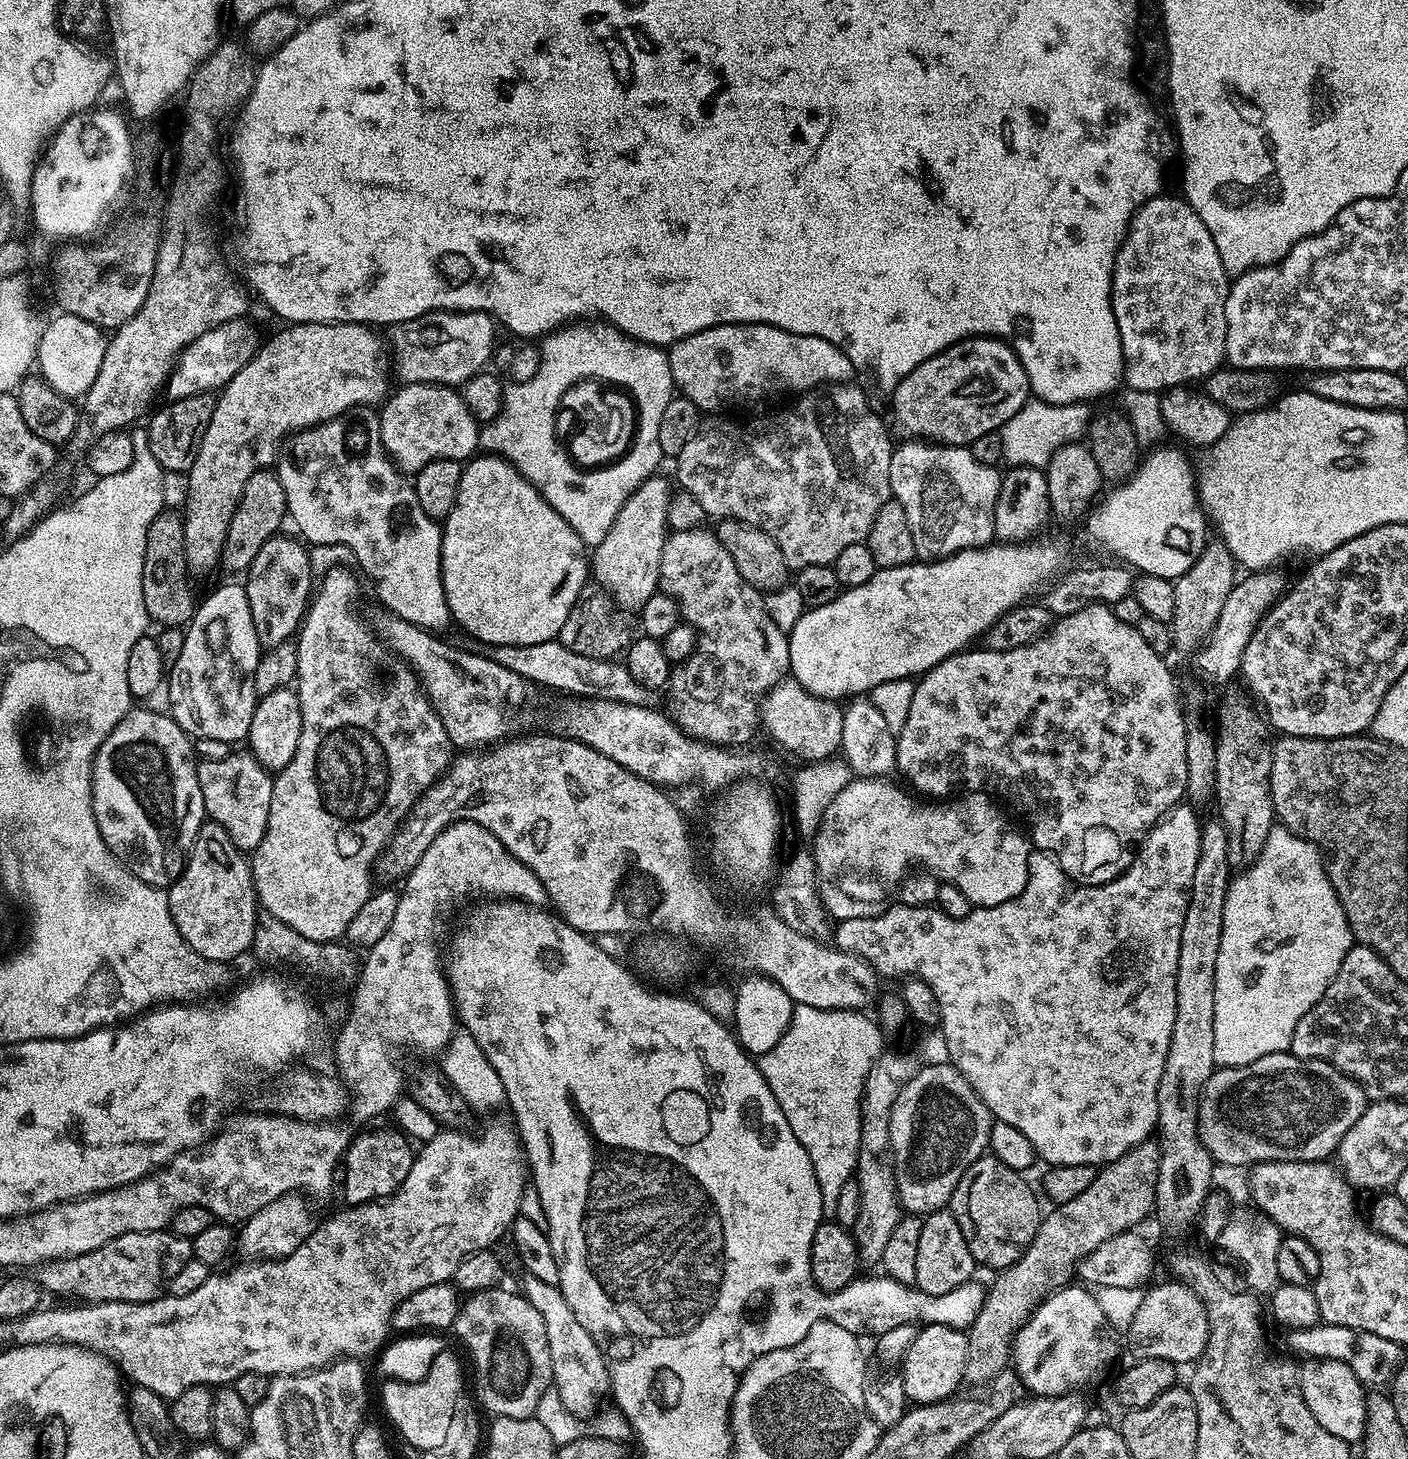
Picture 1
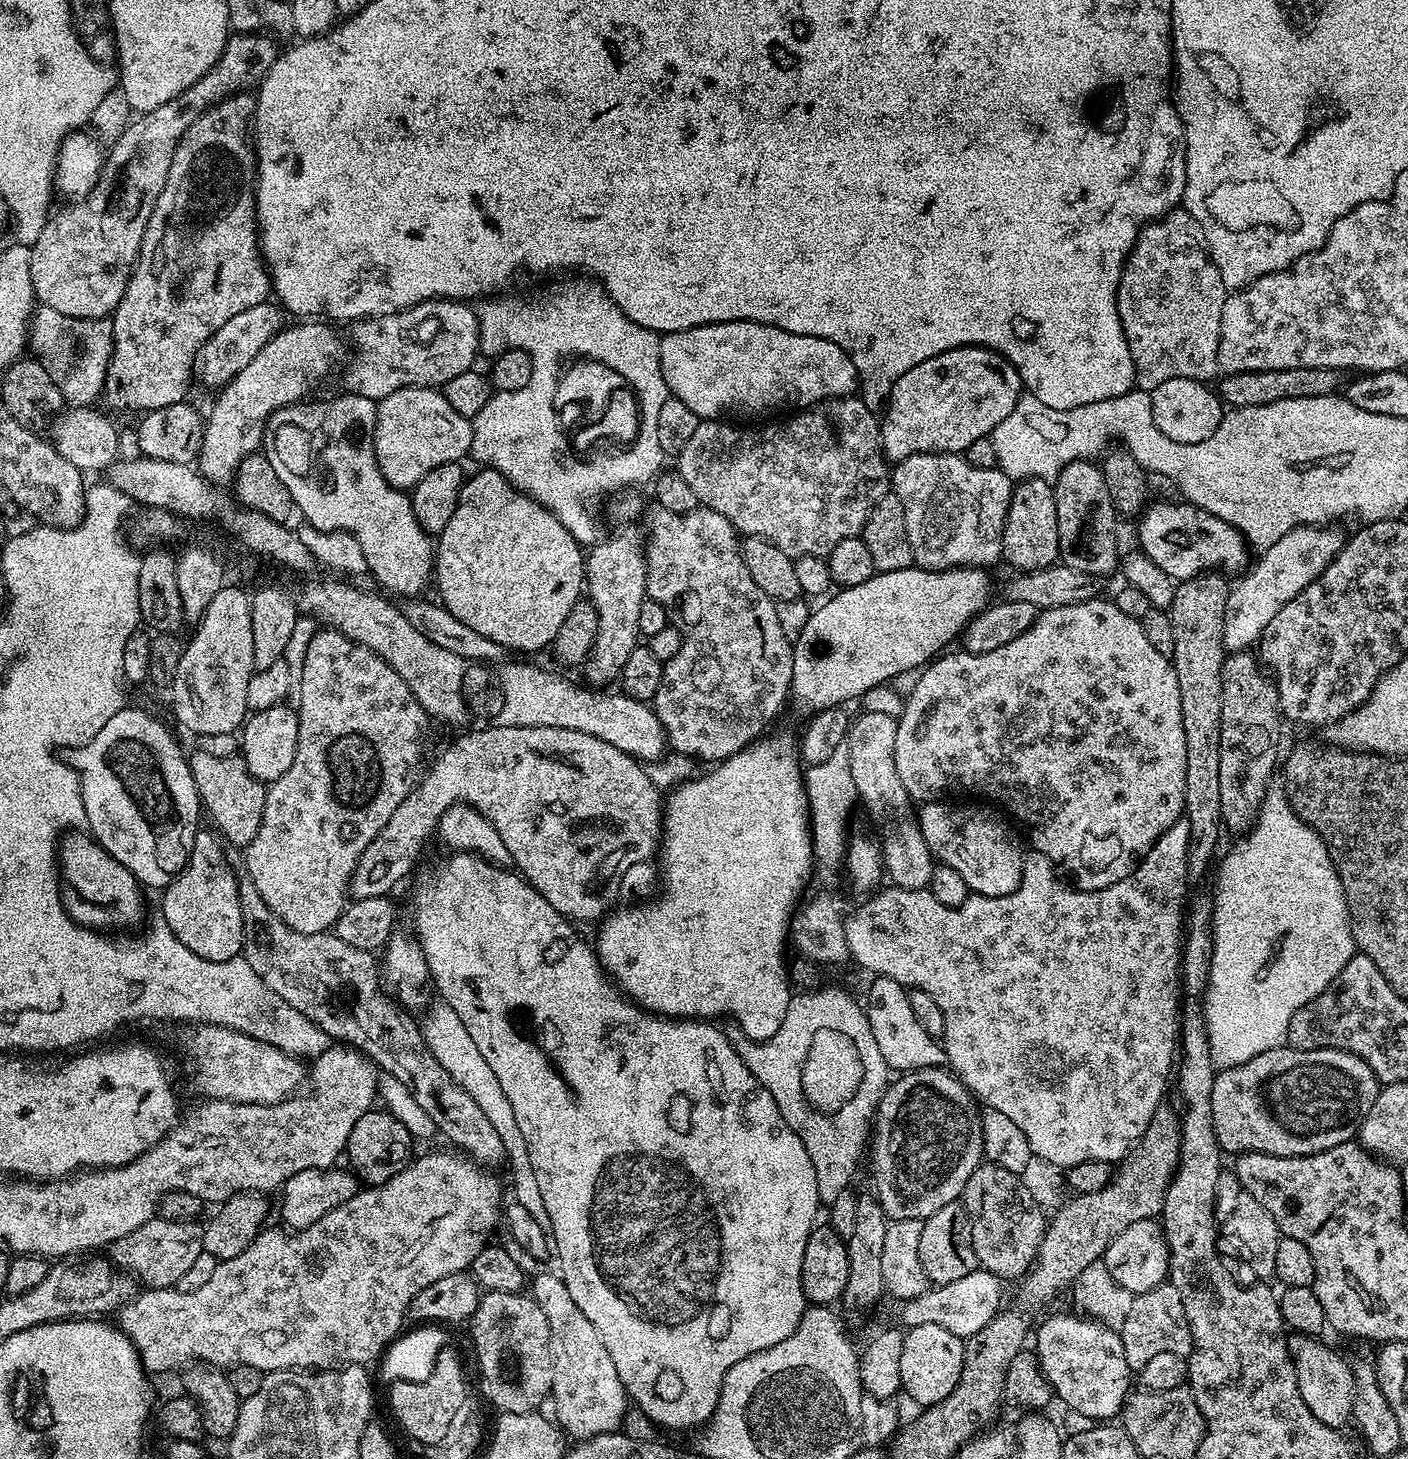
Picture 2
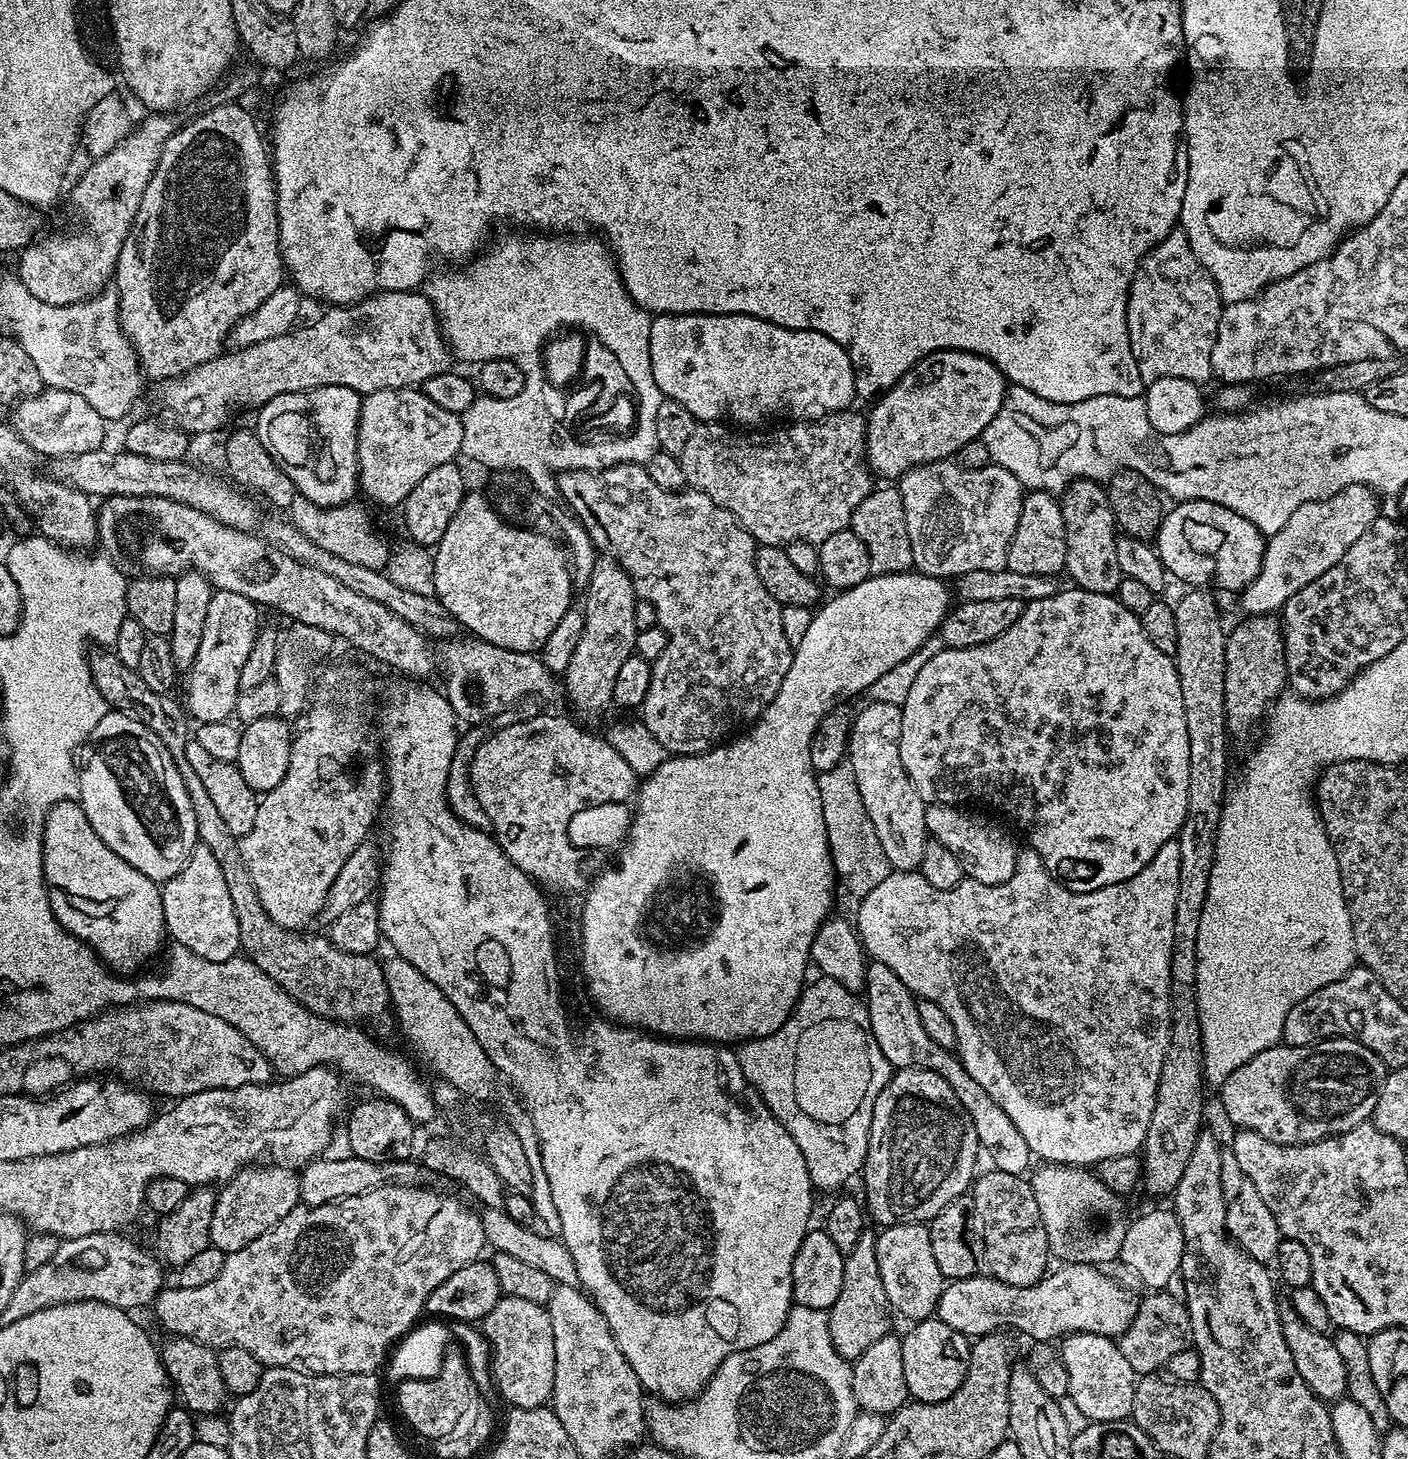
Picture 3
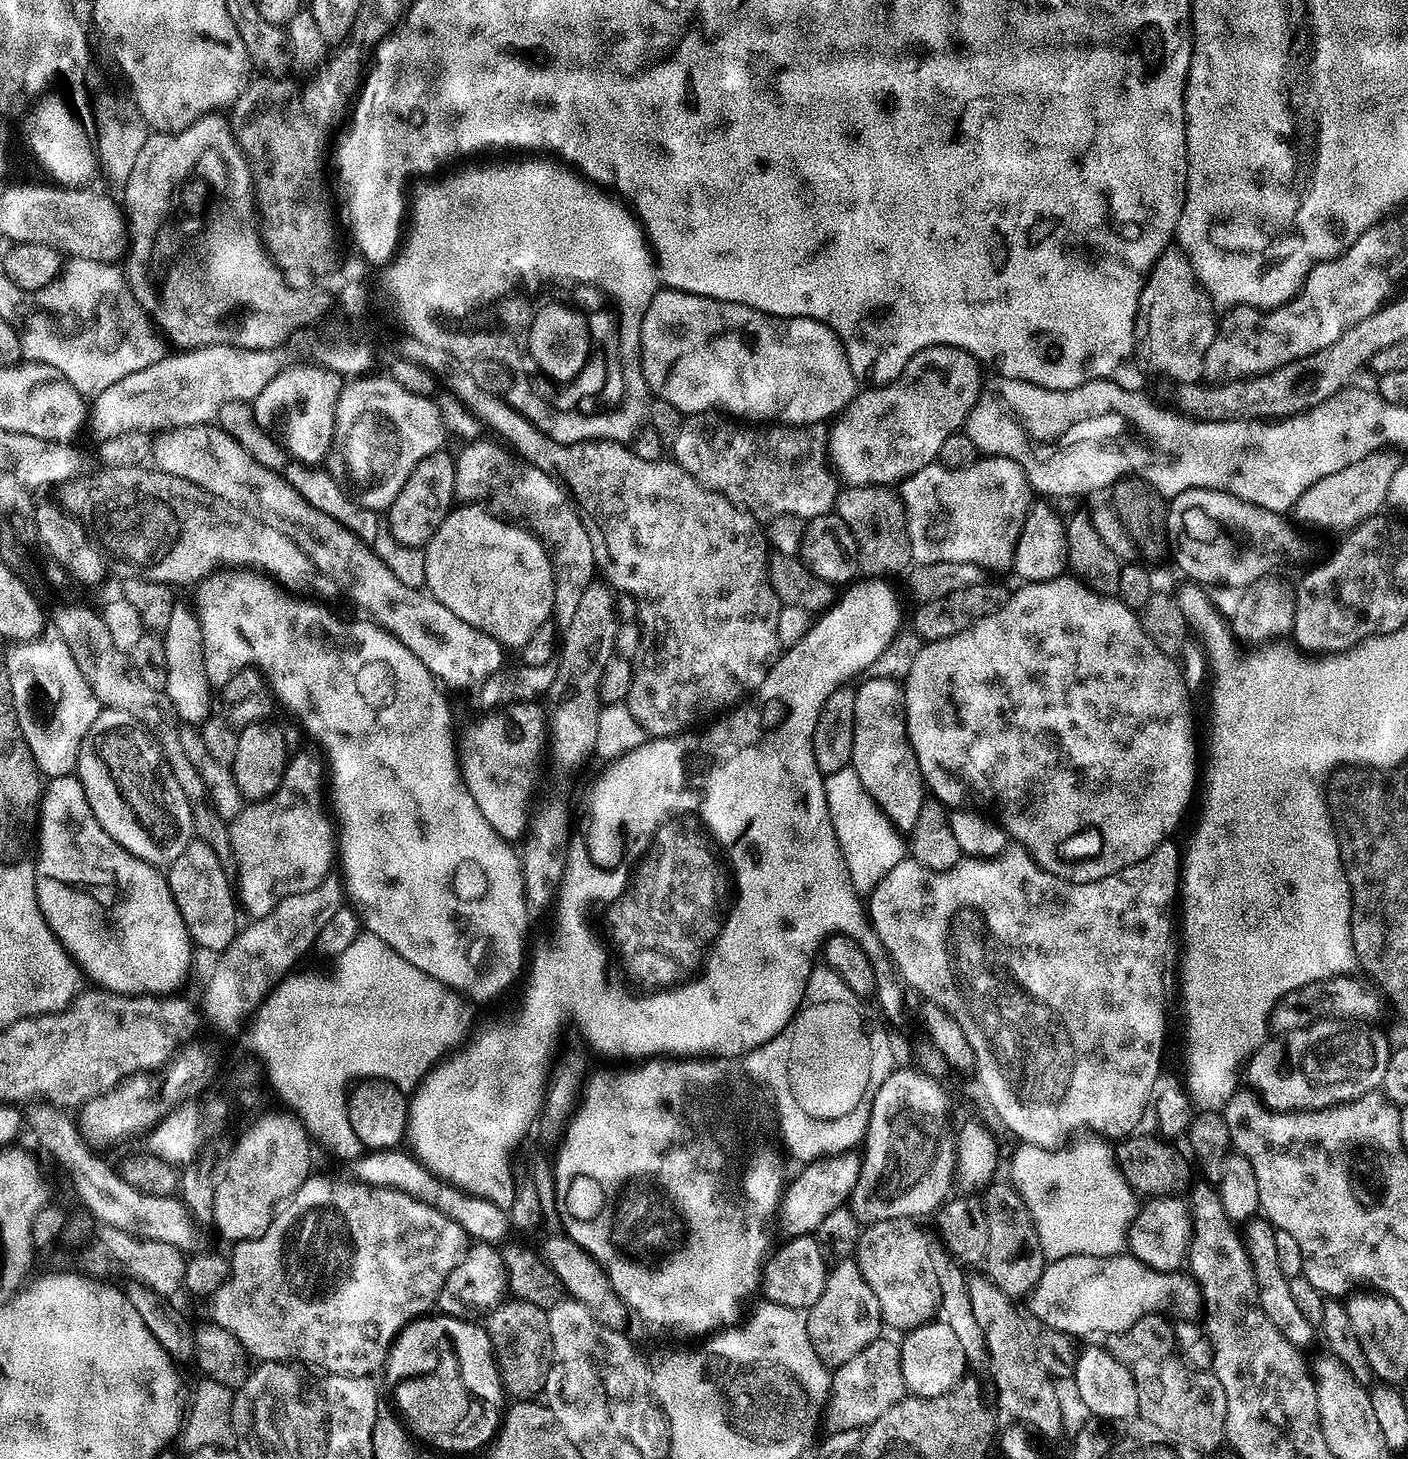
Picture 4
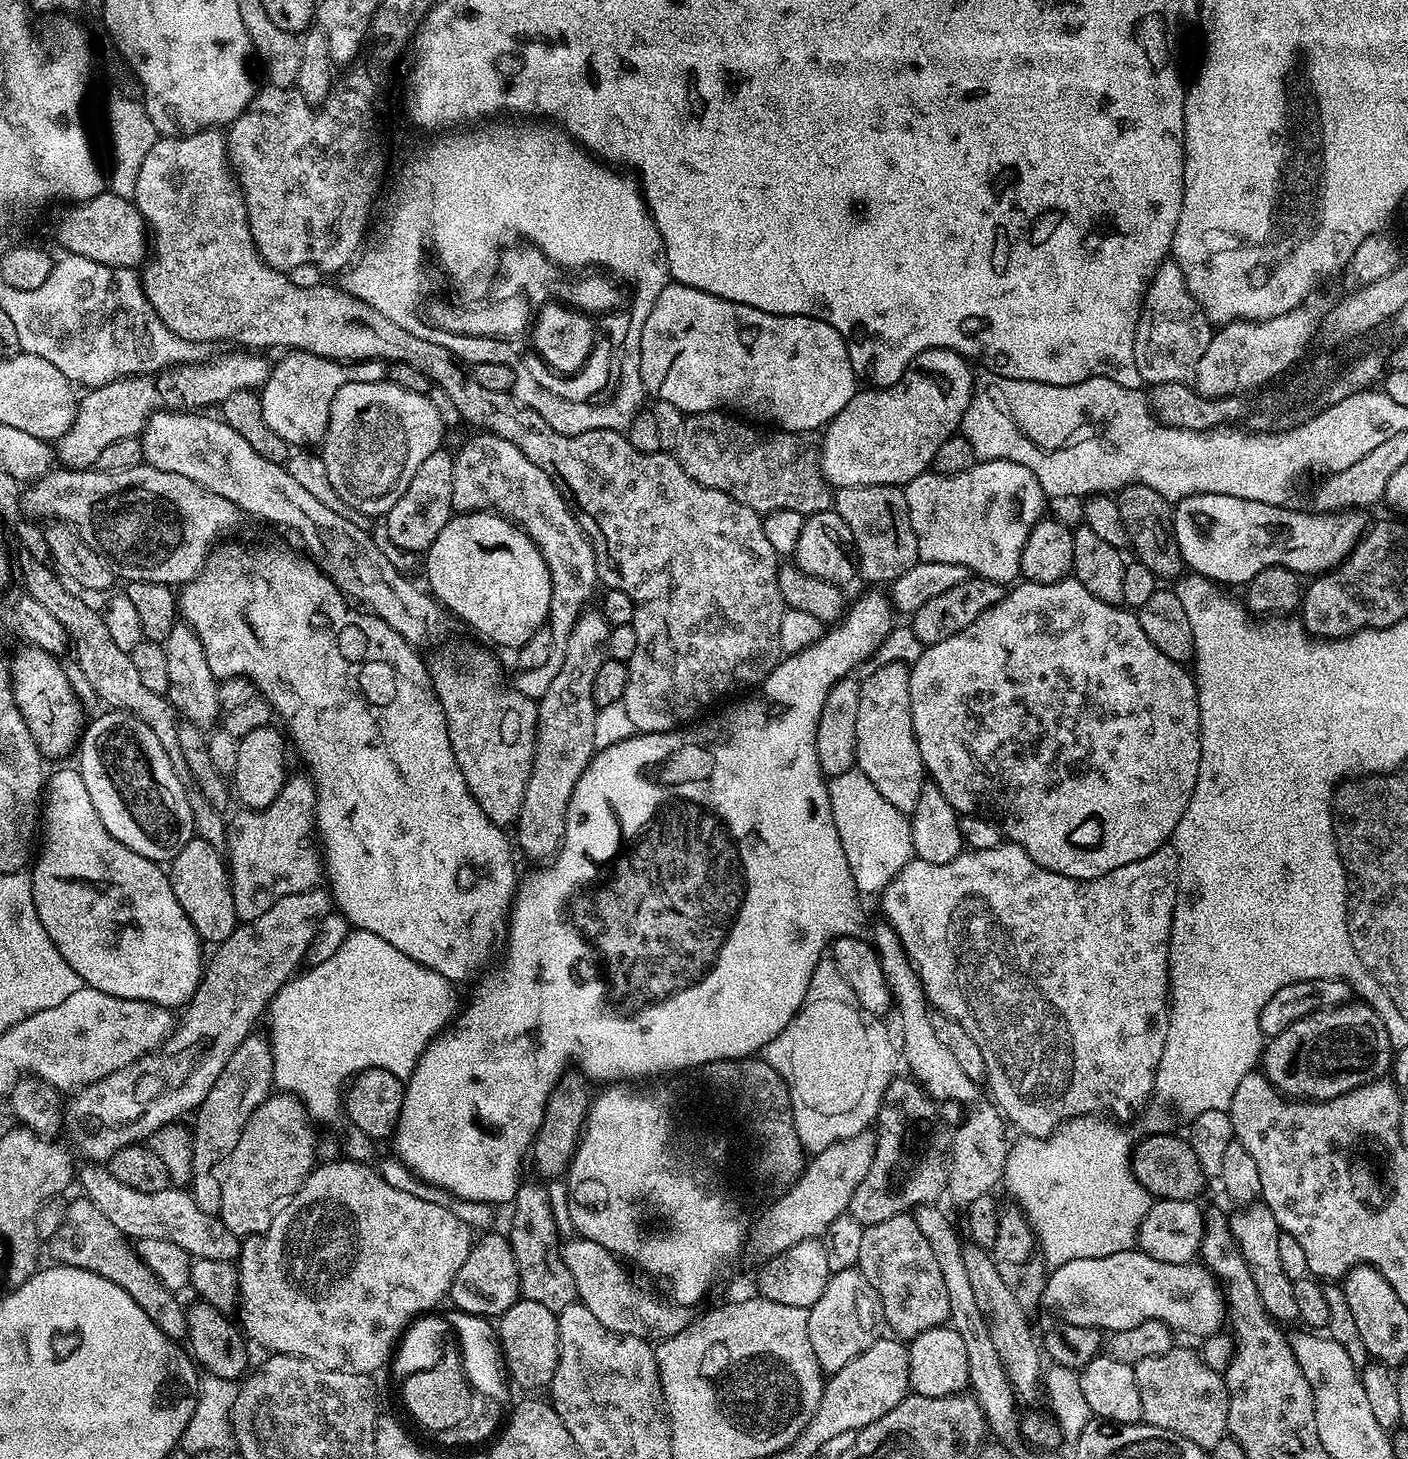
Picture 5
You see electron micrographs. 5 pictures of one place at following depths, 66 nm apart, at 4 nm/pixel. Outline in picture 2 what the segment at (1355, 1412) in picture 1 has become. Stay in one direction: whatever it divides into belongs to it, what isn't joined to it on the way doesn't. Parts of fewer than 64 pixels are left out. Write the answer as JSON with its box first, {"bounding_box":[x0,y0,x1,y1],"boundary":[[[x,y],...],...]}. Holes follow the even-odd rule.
{"bounding_box":[1288,1332,1354,1430],"boundary":[[[1292,1332],[1291,1335],[1288,1336],[1288,1353],[1290,1354],[1290,1358],[1294,1362],[1294,1370],[1296,1371],[1296,1377],[1298,1378],[1298,1394],[1302,1394],[1302,1402],[1306,1402],[1306,1406],[1310,1406],[1310,1412],[1314,1414],[1316,1418],[1320,1422],[1326,1422],[1326,1426],[1330,1426],[1331,1428],[1340,1430],[1345,1426],[1344,1423],[1349,1423],[1352,1420],[1352,1399],[1354,1398],[1354,1374],[1352,1373],[1351,1363],[1346,1359],[1343,1360],[1342,1357],[1339,1356],[1338,1353],[1335,1352],[1334,1349],[1331,1348],[1328,1344],[1323,1344],[1323,1339],[1314,1337],[1314,1336],[1303,1336],[1300,1332]]]}

